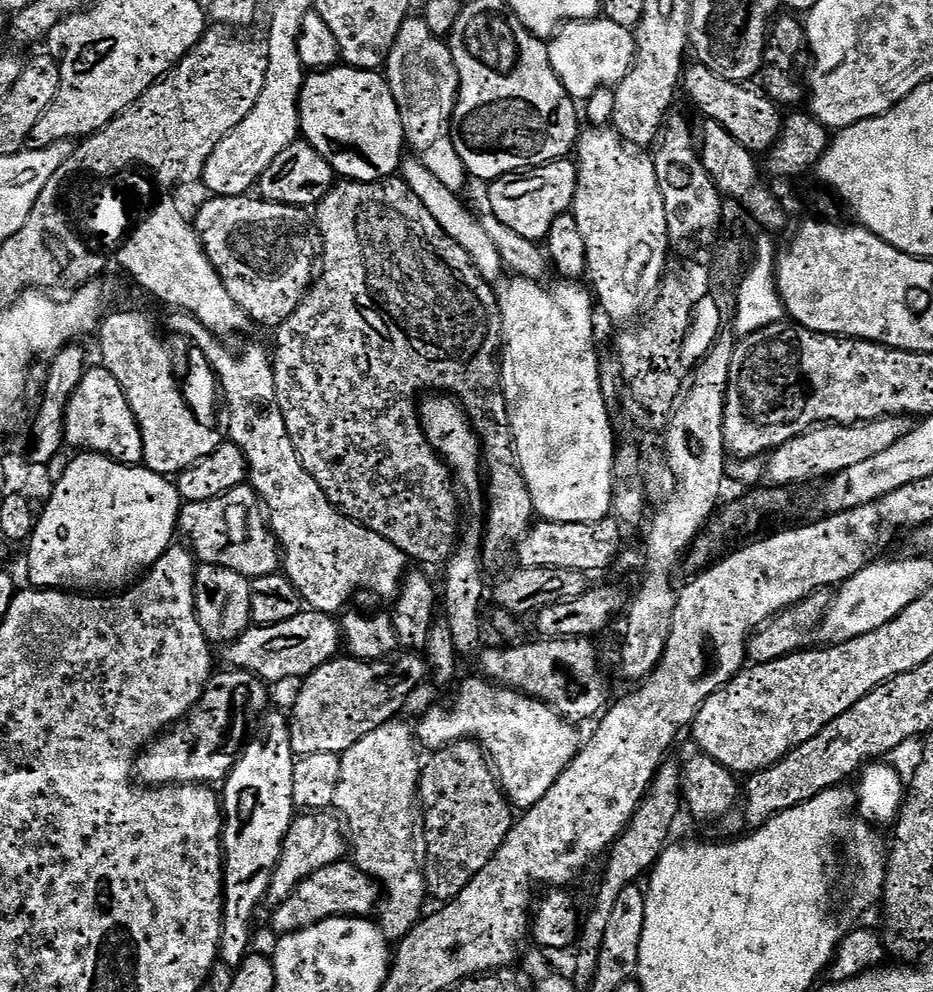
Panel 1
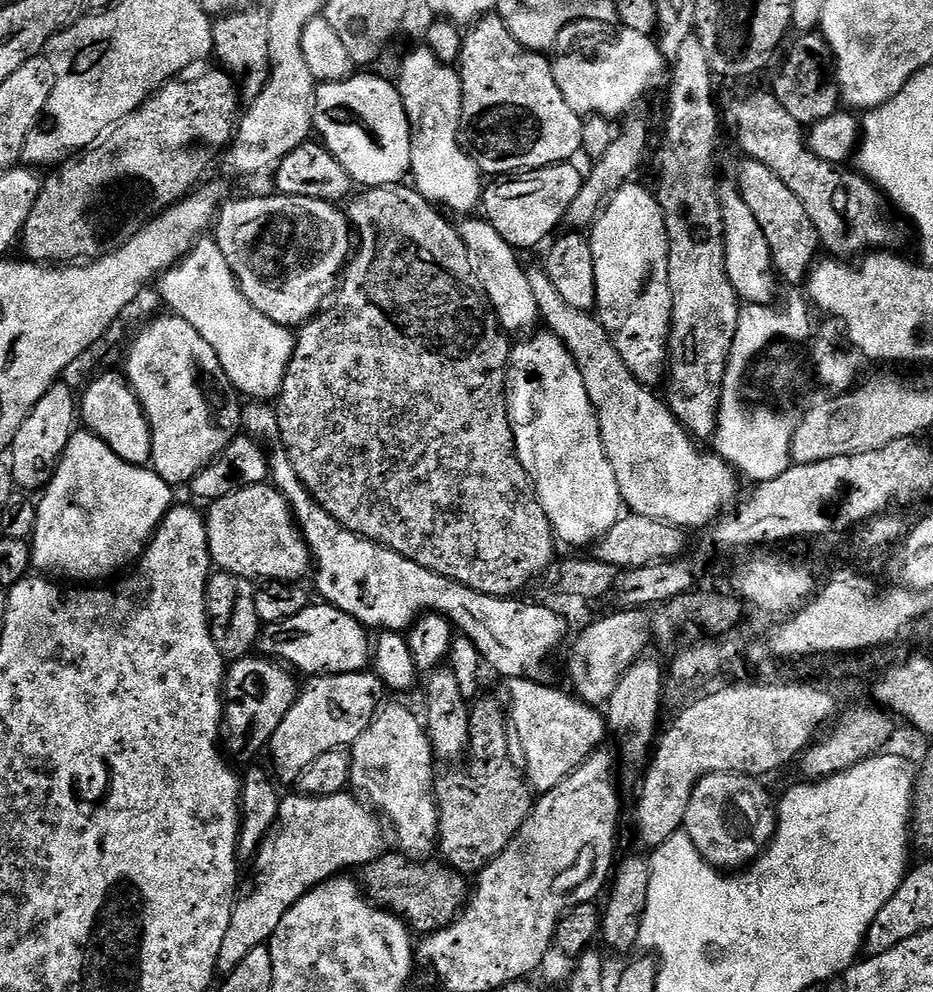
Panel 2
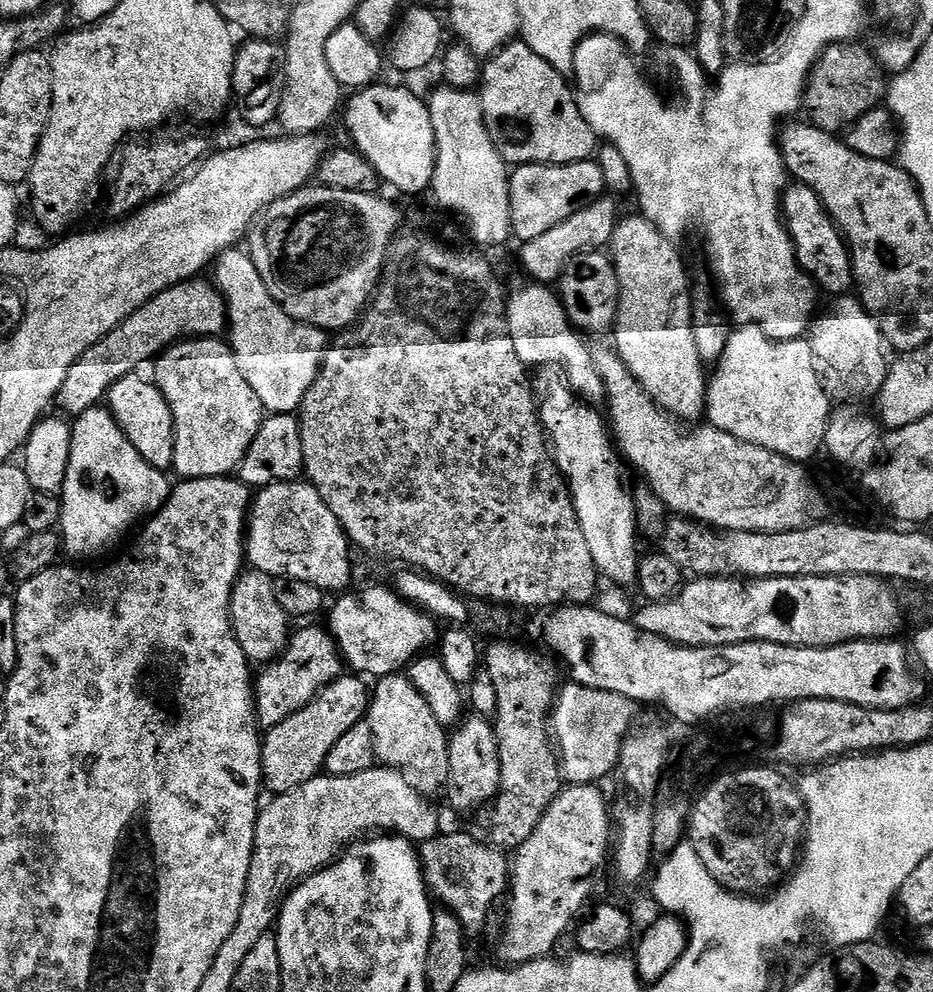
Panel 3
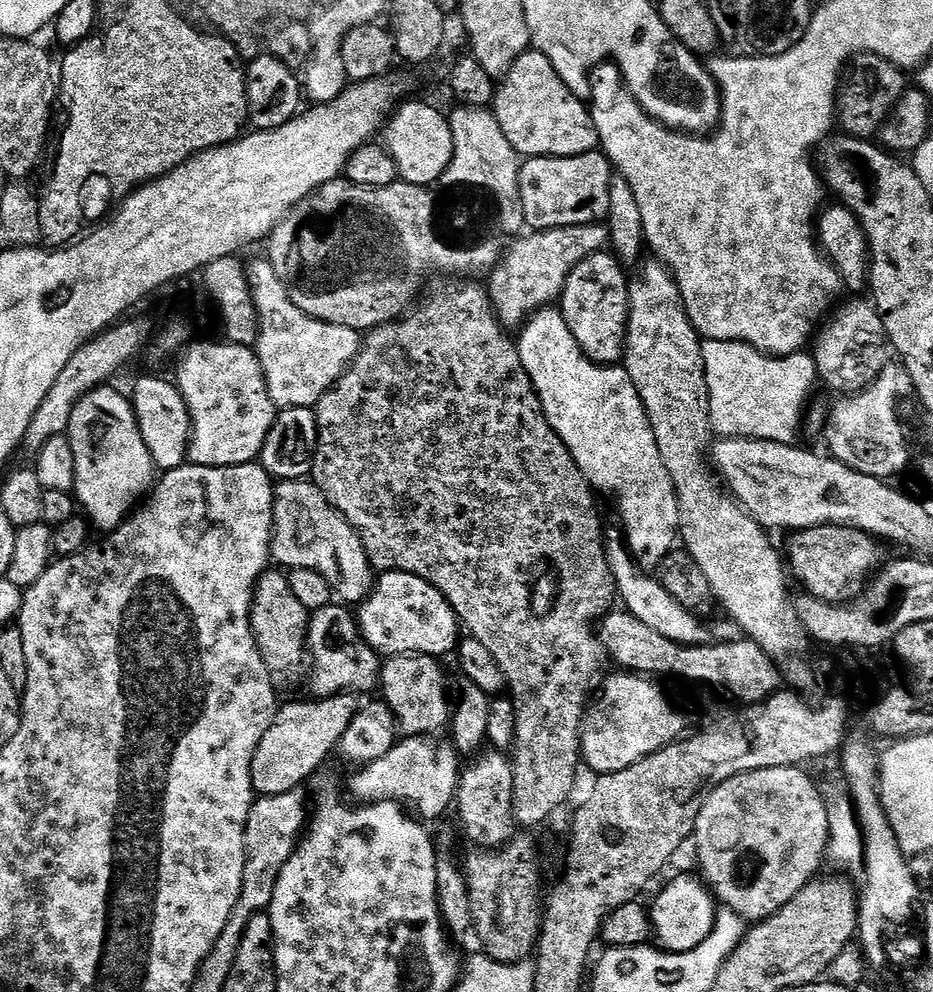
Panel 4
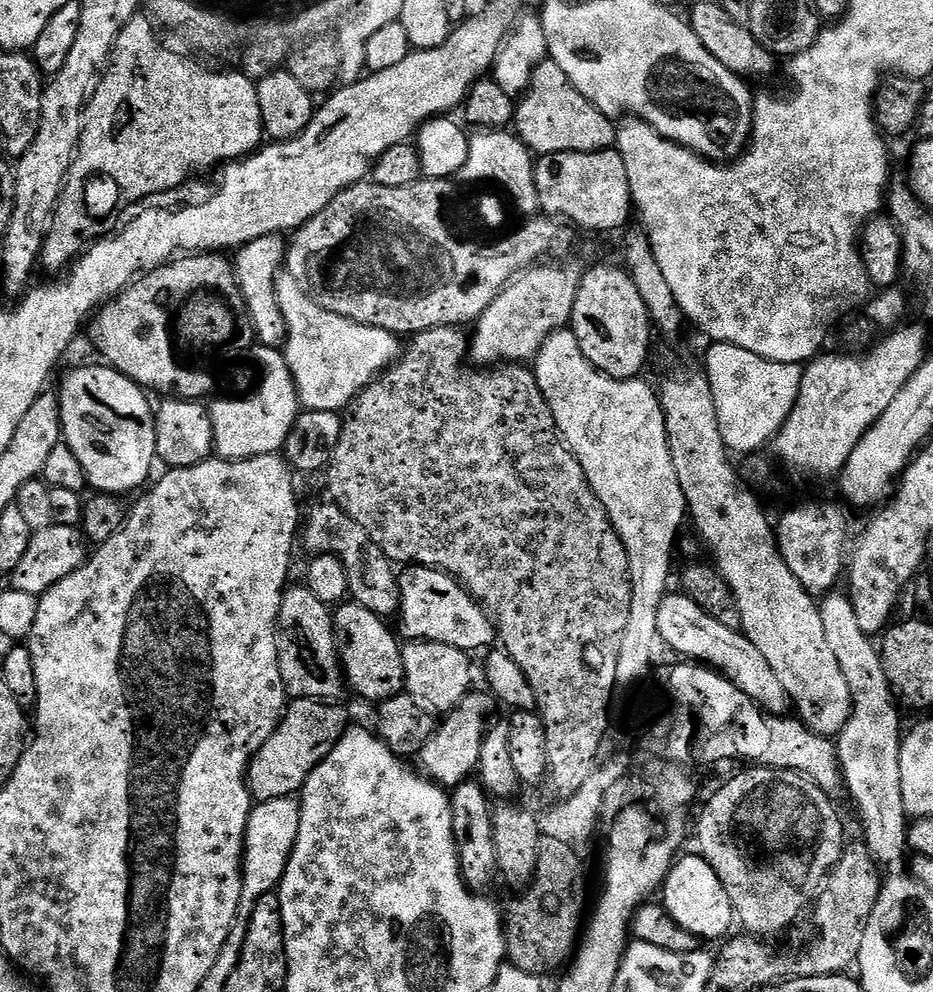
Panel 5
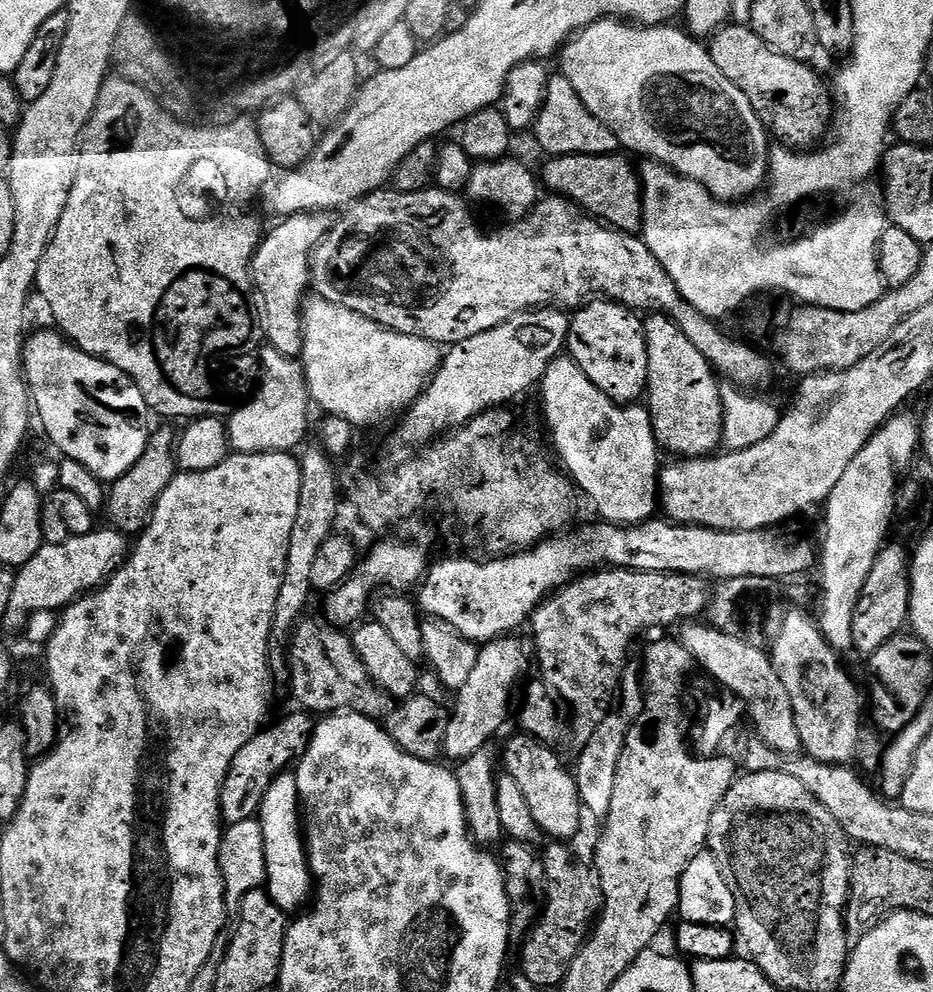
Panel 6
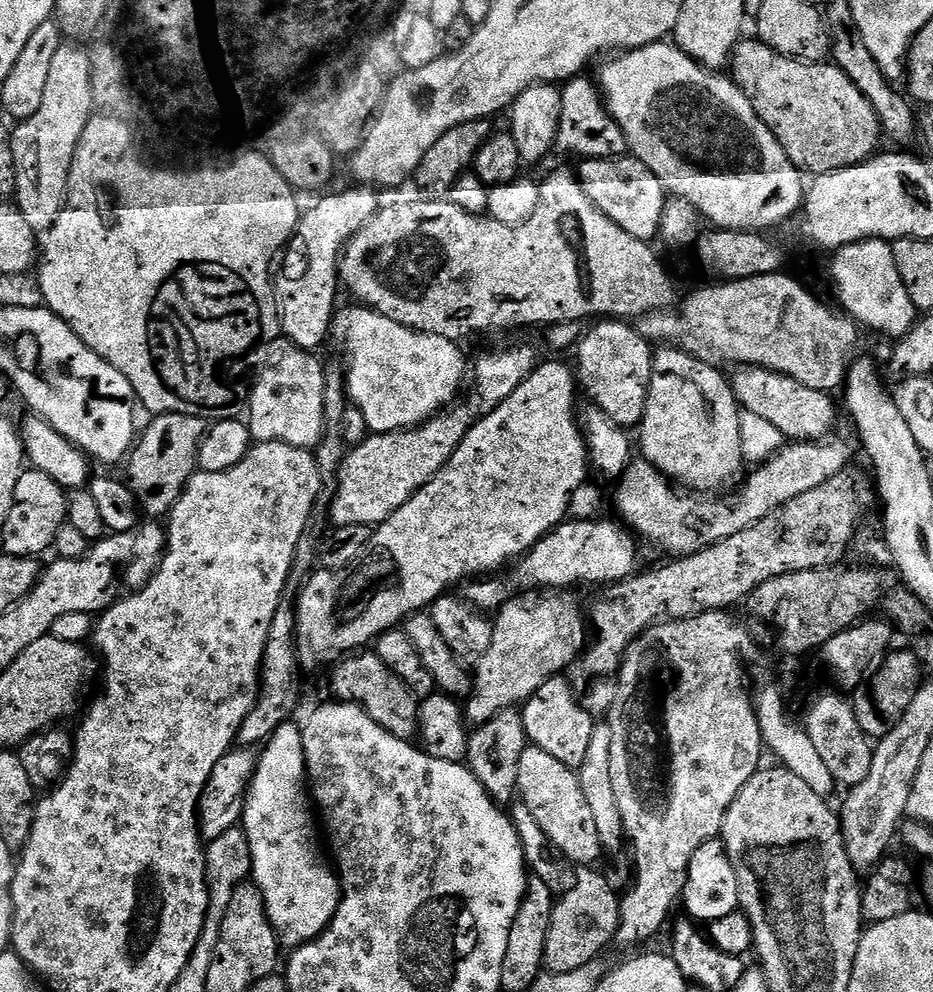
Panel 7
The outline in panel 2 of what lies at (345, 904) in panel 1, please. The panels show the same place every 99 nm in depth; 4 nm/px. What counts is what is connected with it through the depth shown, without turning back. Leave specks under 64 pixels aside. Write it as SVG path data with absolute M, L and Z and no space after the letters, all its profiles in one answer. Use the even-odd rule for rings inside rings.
M385 854L374 862L363 865L362 884L367 895L381 905L391 906L420 934L431 934L454 923L470 896L470 884L467 884L467 877L460 869L453 868L447 862L439 864L432 859L427 862L413 862L403 855L392 855ZM428 862L429 864L424 864ZM420 900L424 903L424 916L420 916Z

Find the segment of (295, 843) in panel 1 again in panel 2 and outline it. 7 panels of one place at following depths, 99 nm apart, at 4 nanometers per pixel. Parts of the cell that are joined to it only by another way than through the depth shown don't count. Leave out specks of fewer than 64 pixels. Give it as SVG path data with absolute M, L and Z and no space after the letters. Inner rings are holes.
M348 790L295 795L285 795L281 799L280 812L276 815L276 821L272 823L272 831L254 854L256 865L252 868L252 889L245 896L243 893L239 897L236 909L232 911L230 930L226 930L226 939L223 940L222 950L218 954L218 965L221 969L236 968L238 962L242 962L246 954L250 954L250 950L268 944L278 930L282 918L286 918L286 910L293 908L298 898L302 898L319 884L325 884L333 876L347 873L347 868L359 869L389 851L388 844L384 841L384 828L380 825L381 817L376 817L371 812L373 809L359 795Z

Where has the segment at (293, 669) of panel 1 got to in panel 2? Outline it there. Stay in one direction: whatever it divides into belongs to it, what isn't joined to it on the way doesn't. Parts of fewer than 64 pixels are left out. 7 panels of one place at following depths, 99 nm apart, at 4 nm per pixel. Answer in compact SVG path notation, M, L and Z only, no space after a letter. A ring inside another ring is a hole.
M312 602L293 617L281 620L280 623L269 623L262 632L262 648L264 644L263 651L269 657L291 662L297 669L300 667L302 671L308 672L309 677L314 677L367 669L374 648L373 641L368 641L368 634L369 629L365 625L340 608L323 602Z

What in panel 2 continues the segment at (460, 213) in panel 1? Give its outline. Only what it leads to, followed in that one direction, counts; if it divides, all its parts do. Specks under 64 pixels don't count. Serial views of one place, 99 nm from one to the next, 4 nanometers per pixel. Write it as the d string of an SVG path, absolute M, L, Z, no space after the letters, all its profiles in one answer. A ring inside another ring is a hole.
M464 218L461 219L464 221L459 221L460 236L468 243L469 251L478 257L479 263L486 273L488 293L492 298L492 304L496 307L501 323L512 334L524 331L527 333L529 330L535 329L537 327L535 324L541 323L542 317L538 298L534 298L534 286L528 277L529 269L520 265L519 254L521 255L521 253L509 240L502 238L502 234L498 234L498 230L494 230L494 226L489 224L487 219L472 219L476 218Z

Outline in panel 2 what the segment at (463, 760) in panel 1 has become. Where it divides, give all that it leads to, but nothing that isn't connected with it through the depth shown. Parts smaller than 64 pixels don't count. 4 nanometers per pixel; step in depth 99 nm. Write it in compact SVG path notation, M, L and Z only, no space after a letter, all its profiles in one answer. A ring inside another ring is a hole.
M490 700L473 707L468 748L470 752L474 752L474 760L469 764L461 763L459 765L461 768L457 772L448 772L445 776L443 773L438 780L437 799L440 805L438 848L439 851L444 851L443 857L447 863L453 868L459 868L464 874L470 873L471 868L473 870L483 868L499 852L506 850L508 843L515 838L516 831L524 825L526 818L532 813L534 789L526 779L521 765L519 763L516 765L508 753L508 736L510 740L508 712L505 705L502 702L501 704L496 700Z

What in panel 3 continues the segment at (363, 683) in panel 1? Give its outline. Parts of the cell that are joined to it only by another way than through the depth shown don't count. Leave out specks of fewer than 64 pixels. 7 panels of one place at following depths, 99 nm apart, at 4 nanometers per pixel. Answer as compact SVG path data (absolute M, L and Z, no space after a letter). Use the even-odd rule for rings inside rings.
M341 674L316 695L314 702L298 710L298 714L290 714L286 722L267 729L267 751L269 748L272 752L280 752L280 756L272 760L272 772L278 779L284 780L283 791L294 790L296 785L305 784L321 775L330 750L334 750L334 742L338 742L346 730L367 717L370 688L363 682L359 675Z

